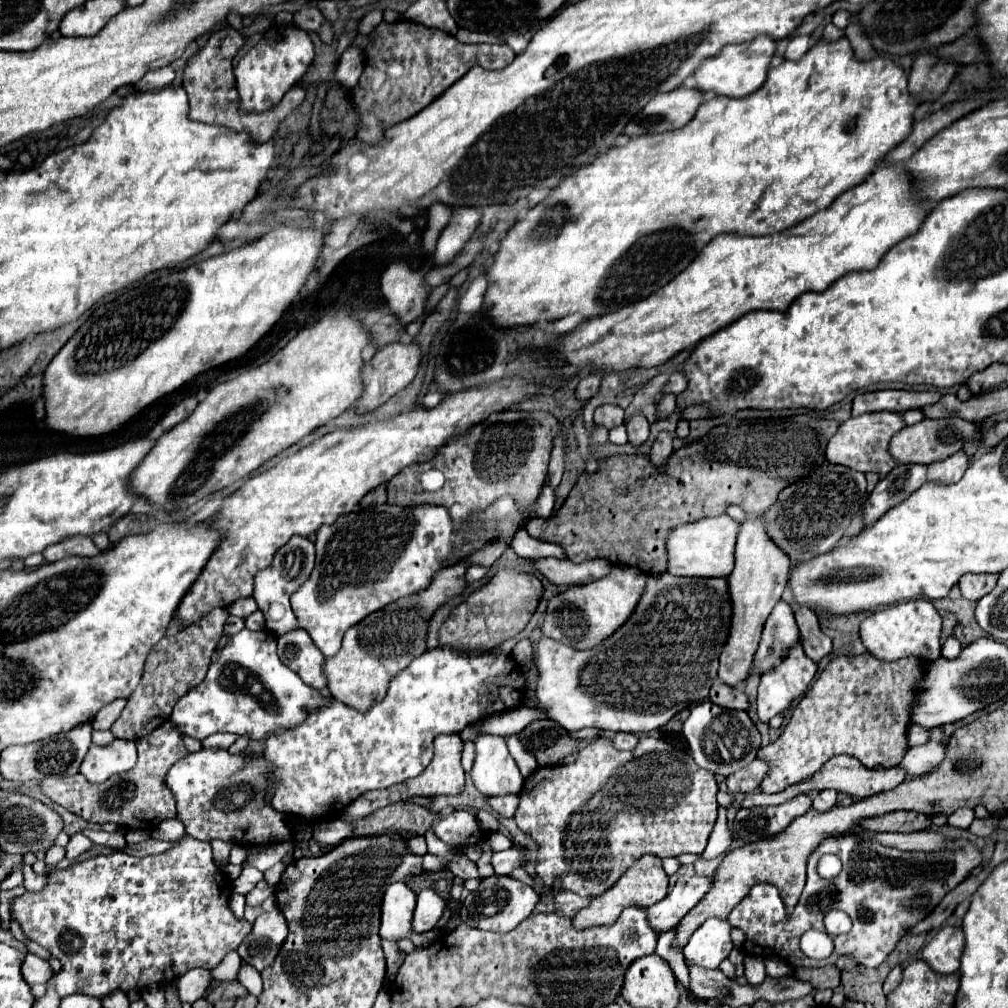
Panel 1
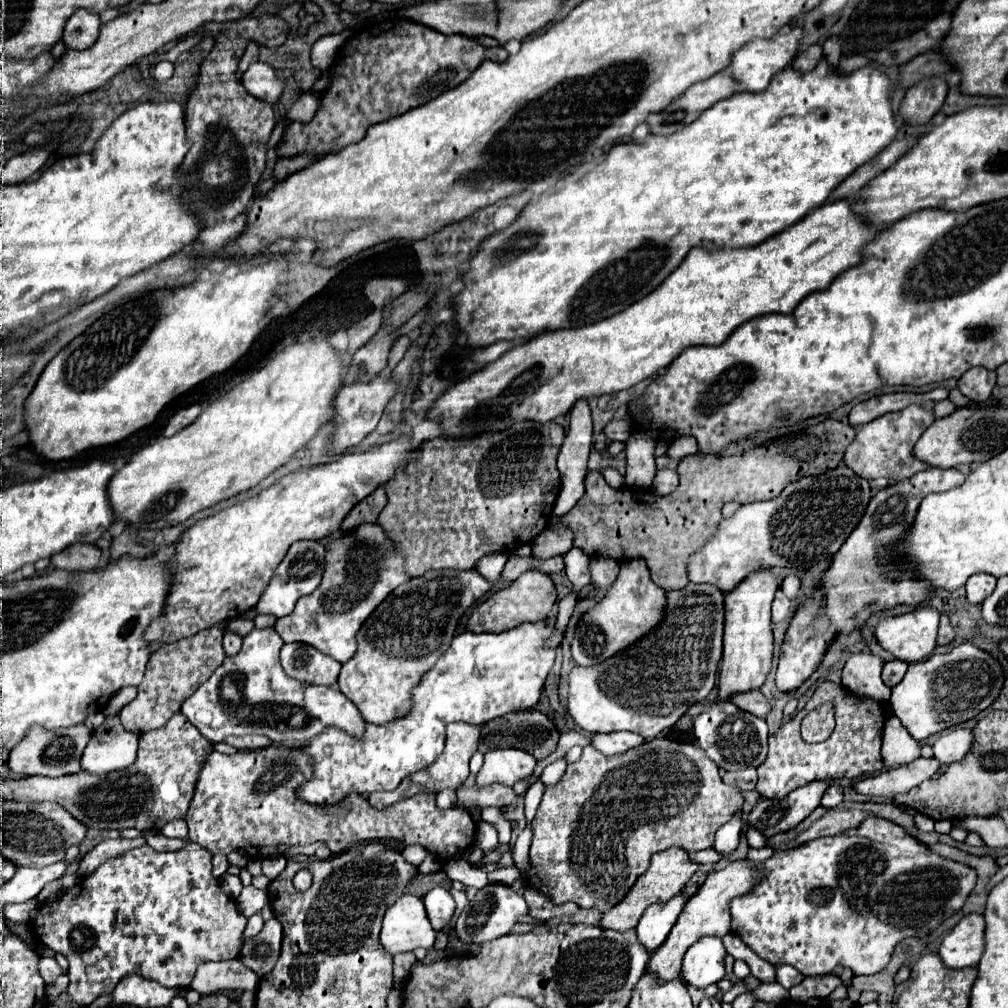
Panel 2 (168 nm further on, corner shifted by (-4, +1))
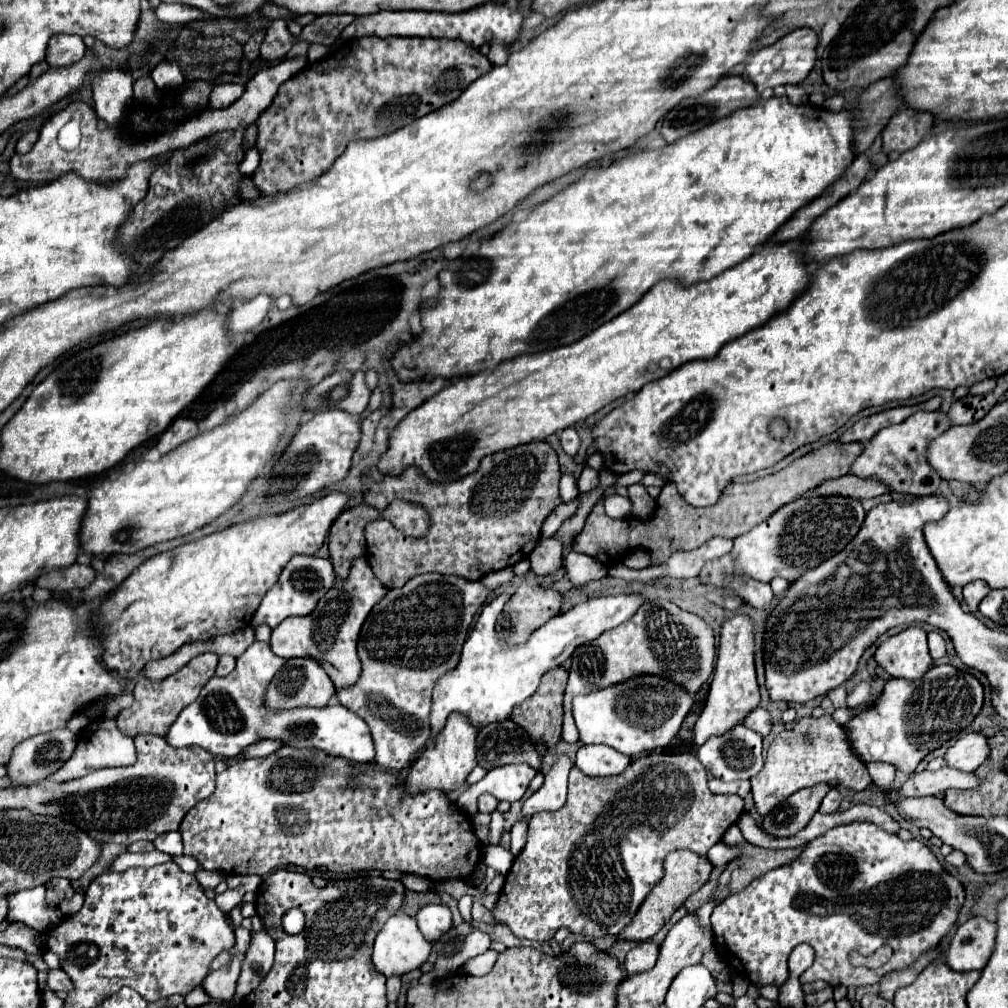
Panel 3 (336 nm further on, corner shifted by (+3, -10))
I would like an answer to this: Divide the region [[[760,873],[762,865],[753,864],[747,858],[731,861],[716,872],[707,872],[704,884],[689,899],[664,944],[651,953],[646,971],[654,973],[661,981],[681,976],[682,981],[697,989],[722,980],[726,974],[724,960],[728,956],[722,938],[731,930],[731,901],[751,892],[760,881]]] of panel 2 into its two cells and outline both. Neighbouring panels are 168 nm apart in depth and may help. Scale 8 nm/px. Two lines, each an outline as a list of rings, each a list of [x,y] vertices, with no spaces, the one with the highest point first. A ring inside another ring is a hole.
[[[747,858],[731,861],[725,868],[716,872],[707,872],[707,877],[697,893],[692,895],[680,915],[680,919],[674,924],[671,933],[665,939],[664,944],[658,950],[651,953],[649,965],[646,971],[654,973],[661,981],[674,980],[681,976],[683,957],[687,949],[694,942],[705,935],[720,936],[724,938],[731,930],[730,905],[734,898],[746,896],[760,881],[762,865],[753,864]]]
[[[702,936],[685,952],[682,981],[697,989],[716,984],[726,974],[726,956],[728,953],[720,936]]]

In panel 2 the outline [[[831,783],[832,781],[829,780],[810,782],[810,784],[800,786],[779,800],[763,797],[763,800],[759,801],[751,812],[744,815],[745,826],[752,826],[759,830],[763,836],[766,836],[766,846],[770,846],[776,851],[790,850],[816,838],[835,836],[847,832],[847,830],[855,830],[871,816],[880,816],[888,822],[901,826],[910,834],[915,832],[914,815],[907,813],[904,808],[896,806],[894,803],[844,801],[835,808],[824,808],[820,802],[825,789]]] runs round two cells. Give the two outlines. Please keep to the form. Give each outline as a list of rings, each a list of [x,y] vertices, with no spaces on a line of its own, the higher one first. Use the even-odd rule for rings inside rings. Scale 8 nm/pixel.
[[[829,780],[810,782],[779,800],[763,797],[751,812],[744,815],[745,826],[756,828],[766,839],[792,830],[820,806],[825,789],[831,783]]]
[[[844,801],[835,808],[824,808],[821,805],[817,806],[813,813],[804,822],[800,822],[796,828],[766,839],[766,846],[774,848],[776,851],[790,850],[816,838],[835,836],[836,834],[847,832],[847,830],[855,830],[855,828],[859,828],[859,825],[864,820],[871,818],[871,816],[880,816],[880,818],[884,818],[888,822],[893,822],[893,824],[901,826],[901,828],[904,828],[910,834],[913,834],[916,830],[914,815],[907,813],[904,808],[896,806],[894,803],[879,804],[877,802]]]

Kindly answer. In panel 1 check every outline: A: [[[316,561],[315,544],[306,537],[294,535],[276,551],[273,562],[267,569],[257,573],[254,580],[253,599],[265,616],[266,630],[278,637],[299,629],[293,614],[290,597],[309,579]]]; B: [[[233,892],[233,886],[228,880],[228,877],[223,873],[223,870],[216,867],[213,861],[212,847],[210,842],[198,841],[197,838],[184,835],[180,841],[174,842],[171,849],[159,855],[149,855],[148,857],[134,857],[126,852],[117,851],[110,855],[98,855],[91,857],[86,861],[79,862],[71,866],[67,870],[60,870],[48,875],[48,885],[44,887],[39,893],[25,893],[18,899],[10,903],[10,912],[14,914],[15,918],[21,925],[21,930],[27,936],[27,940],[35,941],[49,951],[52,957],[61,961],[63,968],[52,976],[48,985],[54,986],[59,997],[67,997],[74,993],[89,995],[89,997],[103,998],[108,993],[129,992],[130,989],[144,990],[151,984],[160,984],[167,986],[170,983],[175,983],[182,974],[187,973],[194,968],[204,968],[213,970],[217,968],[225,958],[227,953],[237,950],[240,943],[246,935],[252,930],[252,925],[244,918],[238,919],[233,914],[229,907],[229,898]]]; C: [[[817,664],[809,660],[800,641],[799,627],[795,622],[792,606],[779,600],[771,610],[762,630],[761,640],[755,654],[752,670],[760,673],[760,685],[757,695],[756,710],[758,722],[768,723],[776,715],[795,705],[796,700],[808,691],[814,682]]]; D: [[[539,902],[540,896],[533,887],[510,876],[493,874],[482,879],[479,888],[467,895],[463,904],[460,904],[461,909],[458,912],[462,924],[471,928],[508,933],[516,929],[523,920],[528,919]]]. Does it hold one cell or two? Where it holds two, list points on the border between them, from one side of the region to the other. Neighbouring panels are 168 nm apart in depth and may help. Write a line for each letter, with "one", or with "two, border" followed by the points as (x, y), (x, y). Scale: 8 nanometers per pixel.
A: one
B: one
C: two, border (799, 641), (783, 655), (783, 659), (778, 664), (761, 675)
D: one

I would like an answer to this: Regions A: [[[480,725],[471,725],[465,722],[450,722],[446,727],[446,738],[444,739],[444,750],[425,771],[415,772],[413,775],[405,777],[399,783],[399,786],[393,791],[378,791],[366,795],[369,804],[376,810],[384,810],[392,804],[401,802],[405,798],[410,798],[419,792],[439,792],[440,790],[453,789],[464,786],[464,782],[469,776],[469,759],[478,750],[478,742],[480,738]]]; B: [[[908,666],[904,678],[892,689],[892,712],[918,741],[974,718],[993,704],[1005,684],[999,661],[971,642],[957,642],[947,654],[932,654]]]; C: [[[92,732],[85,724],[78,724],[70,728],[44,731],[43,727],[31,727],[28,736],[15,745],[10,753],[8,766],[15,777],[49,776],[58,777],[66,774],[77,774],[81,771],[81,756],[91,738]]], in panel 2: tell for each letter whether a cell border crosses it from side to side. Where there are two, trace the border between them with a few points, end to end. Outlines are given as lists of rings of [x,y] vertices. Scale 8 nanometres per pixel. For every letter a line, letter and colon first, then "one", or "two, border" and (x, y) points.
A: one
B: one
C: one

